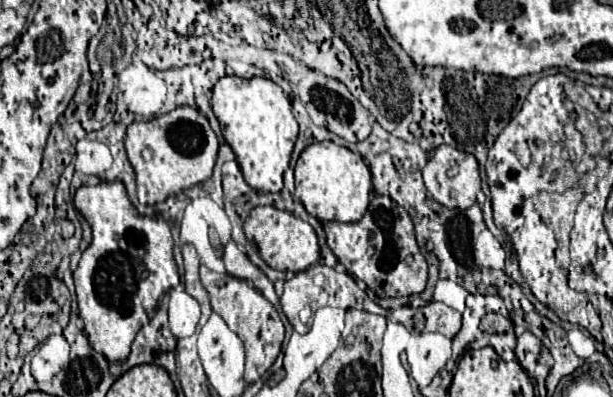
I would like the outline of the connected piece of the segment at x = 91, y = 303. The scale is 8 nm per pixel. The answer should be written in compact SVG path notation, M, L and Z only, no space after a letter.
M120 181L98 183L96 187L82 185L74 195L74 205L90 223L94 237L90 247L82 253L78 269L74 271L76 297L80 317L84 321L84 333L96 353L102 353L108 361L126 361L136 333L144 323L148 323L148 313L158 307L162 295L166 295L180 283L178 265L172 255L170 225L162 217L140 217Z

